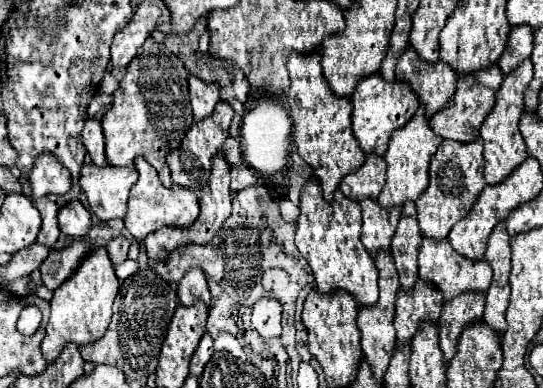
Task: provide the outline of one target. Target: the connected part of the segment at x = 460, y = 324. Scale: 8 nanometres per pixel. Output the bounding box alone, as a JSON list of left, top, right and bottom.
[439,293,485,365]

